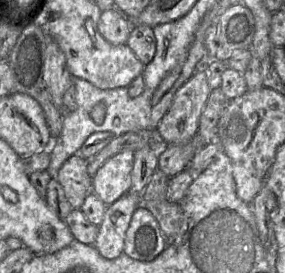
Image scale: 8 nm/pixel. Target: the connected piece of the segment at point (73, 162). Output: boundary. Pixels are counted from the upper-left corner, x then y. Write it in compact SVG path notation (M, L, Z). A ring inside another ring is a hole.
M78 154L71 156L56 174L72 209L80 209L86 196L92 192L92 177L87 172L88 160Z

